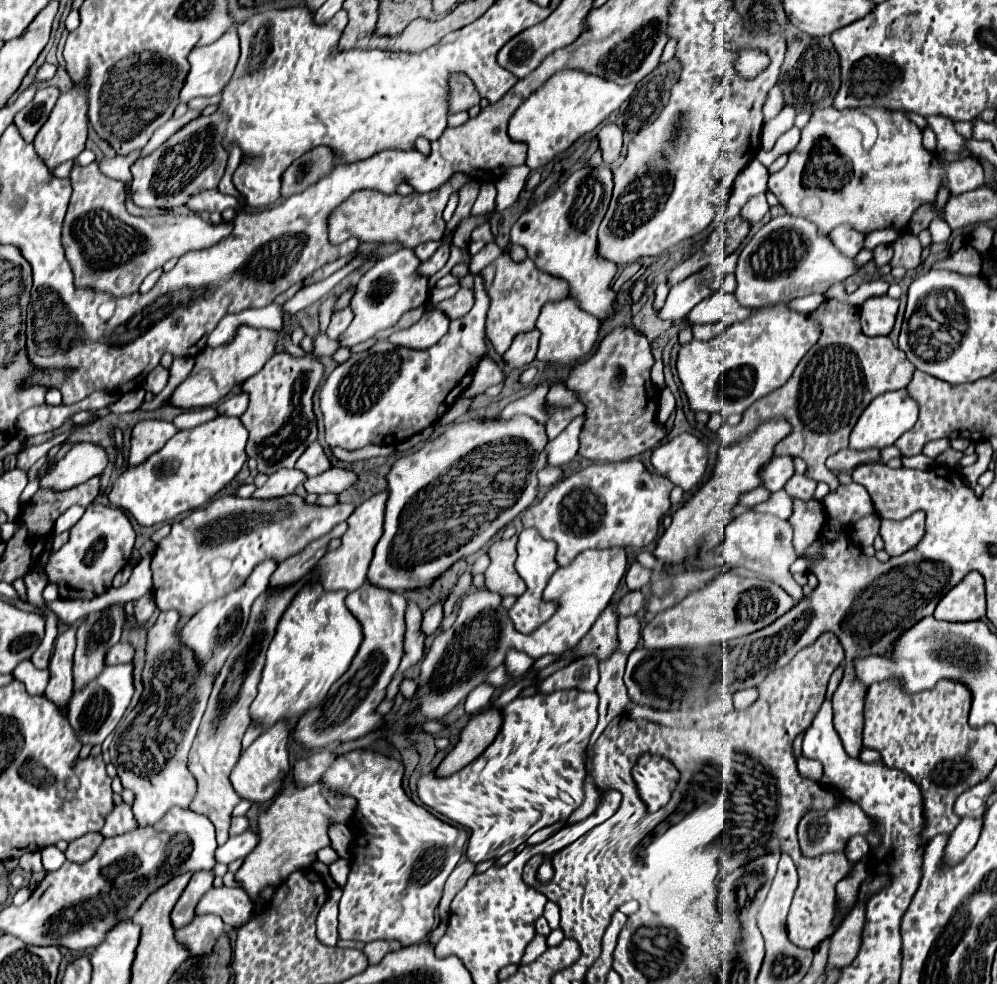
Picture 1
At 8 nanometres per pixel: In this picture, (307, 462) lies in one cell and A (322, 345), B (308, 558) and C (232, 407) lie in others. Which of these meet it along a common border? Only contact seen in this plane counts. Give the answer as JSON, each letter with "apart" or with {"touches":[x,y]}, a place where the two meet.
{"A":"apart","B":"apart","C":"apart"}

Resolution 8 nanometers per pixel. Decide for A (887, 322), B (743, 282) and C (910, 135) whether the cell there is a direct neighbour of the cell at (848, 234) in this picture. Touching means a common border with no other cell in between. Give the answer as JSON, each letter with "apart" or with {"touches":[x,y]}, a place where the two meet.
{"A":"apart","B":{"touches":[839,248]},"C":{"touches":[850,225]}}

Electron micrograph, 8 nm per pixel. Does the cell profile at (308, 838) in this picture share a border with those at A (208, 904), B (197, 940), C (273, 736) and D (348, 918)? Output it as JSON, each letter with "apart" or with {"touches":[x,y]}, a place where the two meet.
{"A":{"touches":[249,896]},"B":"apart","C":{"touches":[280,790]},"D":{"touches":[337,799]}}

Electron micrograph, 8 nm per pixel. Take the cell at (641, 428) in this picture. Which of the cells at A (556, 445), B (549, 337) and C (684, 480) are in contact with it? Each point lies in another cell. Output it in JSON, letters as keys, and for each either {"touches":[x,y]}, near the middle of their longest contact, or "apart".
{"A":{"touches":[578,435]},"B":{"touches":[586,358]},"C":{"touches":[656,446]}}

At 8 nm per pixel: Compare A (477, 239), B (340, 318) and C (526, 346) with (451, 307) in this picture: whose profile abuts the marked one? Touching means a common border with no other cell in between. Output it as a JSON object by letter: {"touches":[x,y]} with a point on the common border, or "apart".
{"A":"apart","B":"apart","C":"apart"}

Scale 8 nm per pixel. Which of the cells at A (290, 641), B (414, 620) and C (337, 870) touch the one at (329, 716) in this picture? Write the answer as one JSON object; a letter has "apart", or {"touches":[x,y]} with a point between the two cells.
{"A":{"touches":[348,666]},"B":{"touches":[405,629]},"C":"apart"}

